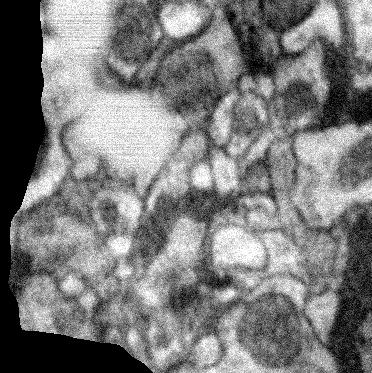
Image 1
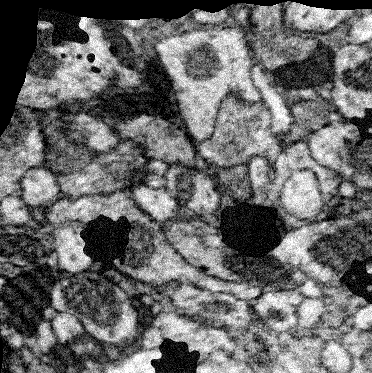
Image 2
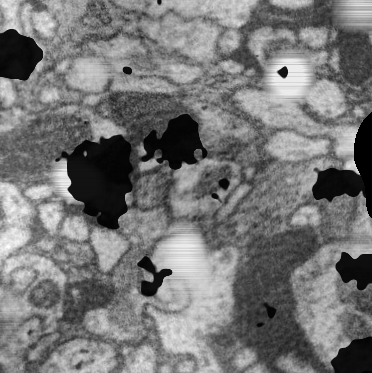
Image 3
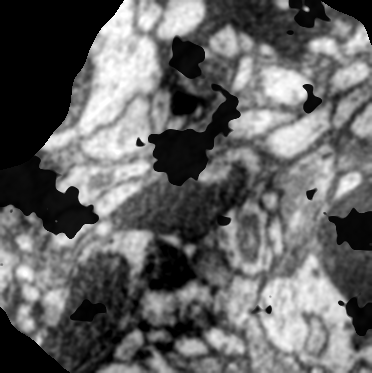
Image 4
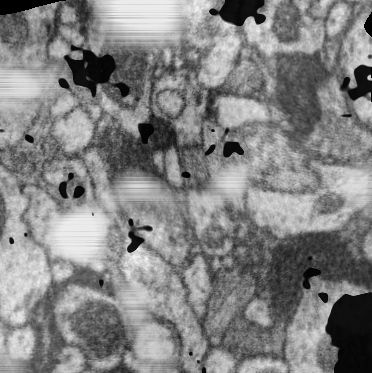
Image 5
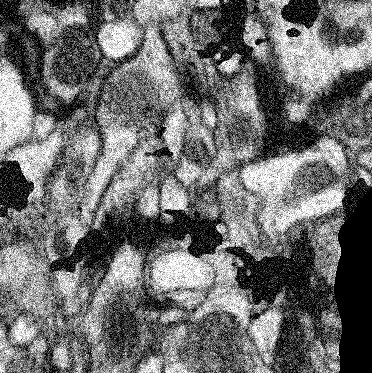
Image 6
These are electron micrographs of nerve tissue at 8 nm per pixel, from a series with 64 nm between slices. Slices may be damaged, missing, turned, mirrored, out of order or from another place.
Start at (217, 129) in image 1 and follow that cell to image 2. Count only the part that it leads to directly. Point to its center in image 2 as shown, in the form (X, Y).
(158, 202)

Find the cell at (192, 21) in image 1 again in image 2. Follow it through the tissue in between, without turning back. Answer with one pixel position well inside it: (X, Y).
(76, 245)

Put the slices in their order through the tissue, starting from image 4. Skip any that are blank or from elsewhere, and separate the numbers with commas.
4, 3, 5, 2, 6, 1

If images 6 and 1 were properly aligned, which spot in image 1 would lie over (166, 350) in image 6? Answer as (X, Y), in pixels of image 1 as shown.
(227, 329)

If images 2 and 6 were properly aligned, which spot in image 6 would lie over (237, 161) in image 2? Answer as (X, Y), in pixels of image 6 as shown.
(220, 213)

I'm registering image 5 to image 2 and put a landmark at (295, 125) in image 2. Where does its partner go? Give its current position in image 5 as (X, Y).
(236, 96)

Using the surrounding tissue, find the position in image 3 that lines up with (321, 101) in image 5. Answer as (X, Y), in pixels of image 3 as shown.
(99, 314)

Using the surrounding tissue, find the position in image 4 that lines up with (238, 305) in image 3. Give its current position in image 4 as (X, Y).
(351, 289)

